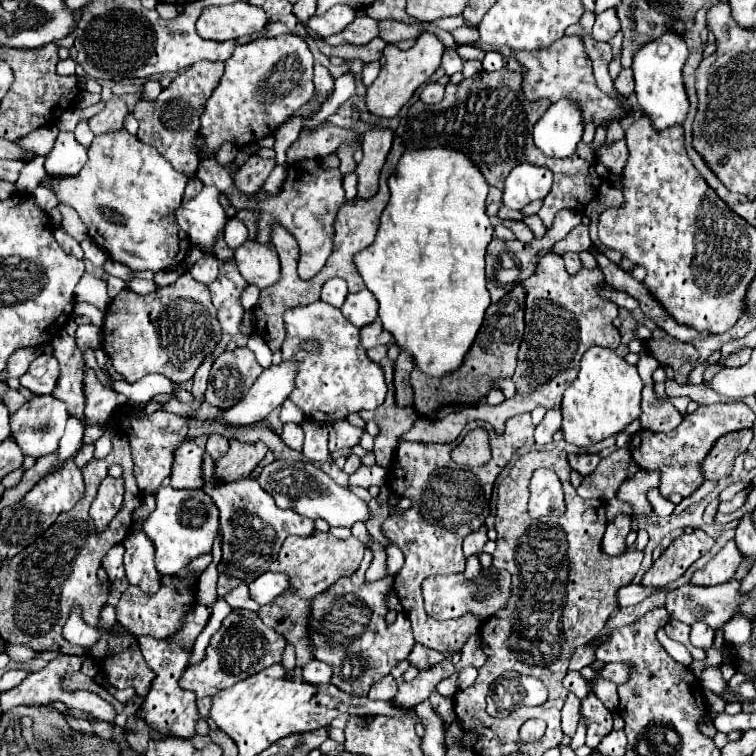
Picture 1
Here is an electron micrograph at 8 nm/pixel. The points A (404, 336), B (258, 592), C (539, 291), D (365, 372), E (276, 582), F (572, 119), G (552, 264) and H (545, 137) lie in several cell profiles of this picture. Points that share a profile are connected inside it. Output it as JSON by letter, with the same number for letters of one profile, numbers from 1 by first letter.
{"A":1,"B":2,"C":3,"D":4,"E":2,"F":5,"G":3,"H":5}

